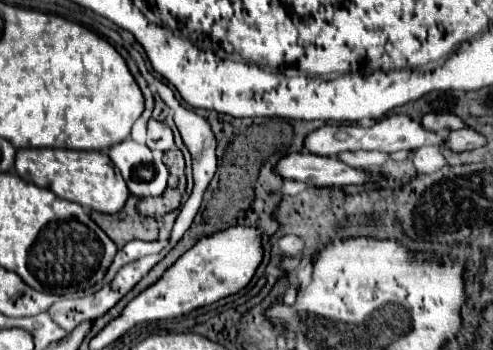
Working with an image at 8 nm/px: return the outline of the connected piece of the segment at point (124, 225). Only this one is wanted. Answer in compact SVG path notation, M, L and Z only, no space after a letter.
M127 203L123 211L111 215L103 215L97 211L89 211L89 217L117 243L117 247L125 247L133 239L155 239L155 221L151 217L141 217L133 211L135 203Z

